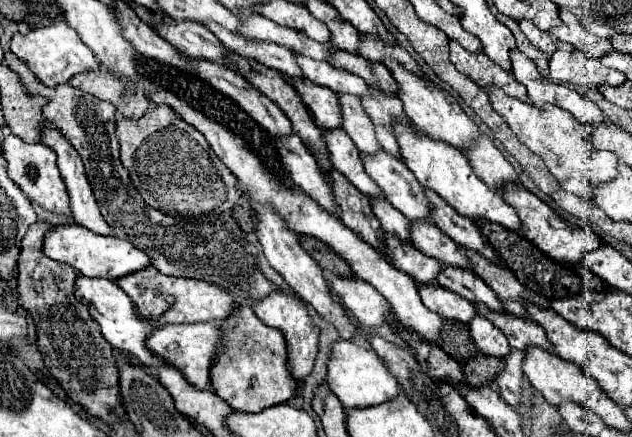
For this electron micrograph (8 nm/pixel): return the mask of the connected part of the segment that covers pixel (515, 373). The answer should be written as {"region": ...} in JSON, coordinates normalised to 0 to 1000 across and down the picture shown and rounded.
{"region":[[[815,803],[799,817],[799,849],[783,867],[783,881],[790,886],[793,908],[809,931],[824,931],[824,904],[828,904],[828,822],[831,808]]]}

